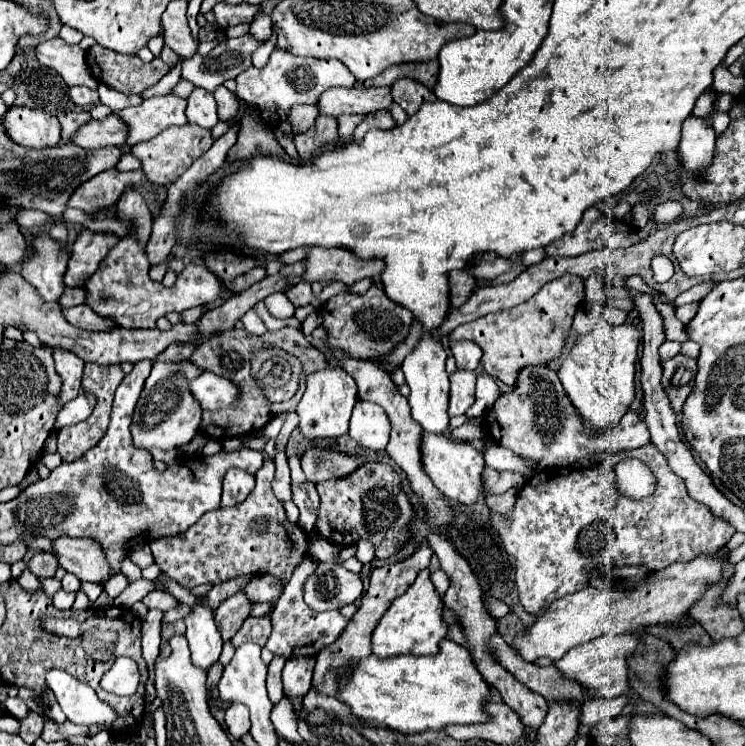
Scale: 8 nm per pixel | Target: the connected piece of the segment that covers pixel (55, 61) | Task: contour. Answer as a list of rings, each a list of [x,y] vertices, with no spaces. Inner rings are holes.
[[[47,39],[35,47],[37,61],[55,69],[65,83],[71,85],[87,85],[97,89],[97,79],[91,75],[89,65],[85,61],[85,51],[79,45],[67,45],[63,39]]]

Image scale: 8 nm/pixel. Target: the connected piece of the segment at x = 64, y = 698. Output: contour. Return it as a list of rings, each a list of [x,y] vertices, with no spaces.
[[[61,669],[47,671],[47,687],[55,693],[63,713],[73,723],[93,725],[113,723],[117,719],[117,713],[107,703],[99,701],[91,687],[83,685]]]

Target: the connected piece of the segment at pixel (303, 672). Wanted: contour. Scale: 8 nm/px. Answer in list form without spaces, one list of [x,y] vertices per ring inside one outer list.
[[[291,659],[285,663],[281,681],[283,681],[283,691],[289,697],[303,697],[307,689],[311,687],[311,675],[313,675],[315,659]]]

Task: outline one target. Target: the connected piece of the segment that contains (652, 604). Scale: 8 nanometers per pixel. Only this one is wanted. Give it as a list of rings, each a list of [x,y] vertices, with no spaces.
[[[715,553],[699,555],[689,563],[673,563],[663,571],[655,571],[641,587],[635,587],[633,591],[601,591],[593,587],[581,589],[543,607],[541,615],[535,617],[535,623],[531,627],[525,627],[523,633],[515,635],[513,647],[529,663],[533,663],[539,657],[549,657],[557,661],[571,647],[583,645],[595,637],[635,633],[645,625],[677,621],[683,615],[687,615],[689,607],[697,599],[701,599],[707,587],[721,579],[723,561],[725,557],[717,557]]]

